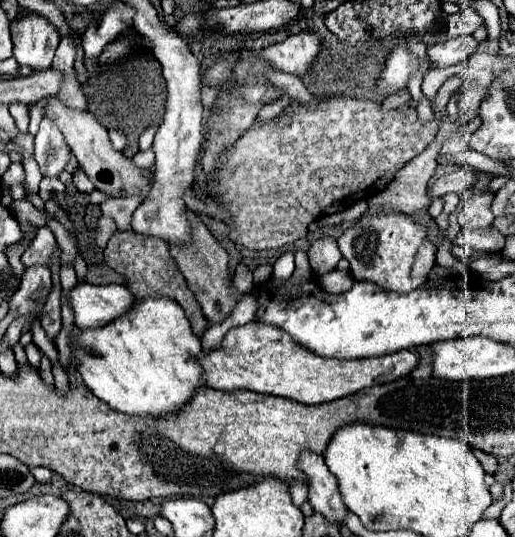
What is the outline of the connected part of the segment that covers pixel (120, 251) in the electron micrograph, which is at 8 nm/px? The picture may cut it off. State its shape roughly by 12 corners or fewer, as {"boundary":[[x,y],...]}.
{"boundary":[[114,232],[104,260],[136,298],[172,298],[208,328],[168,244]]}

